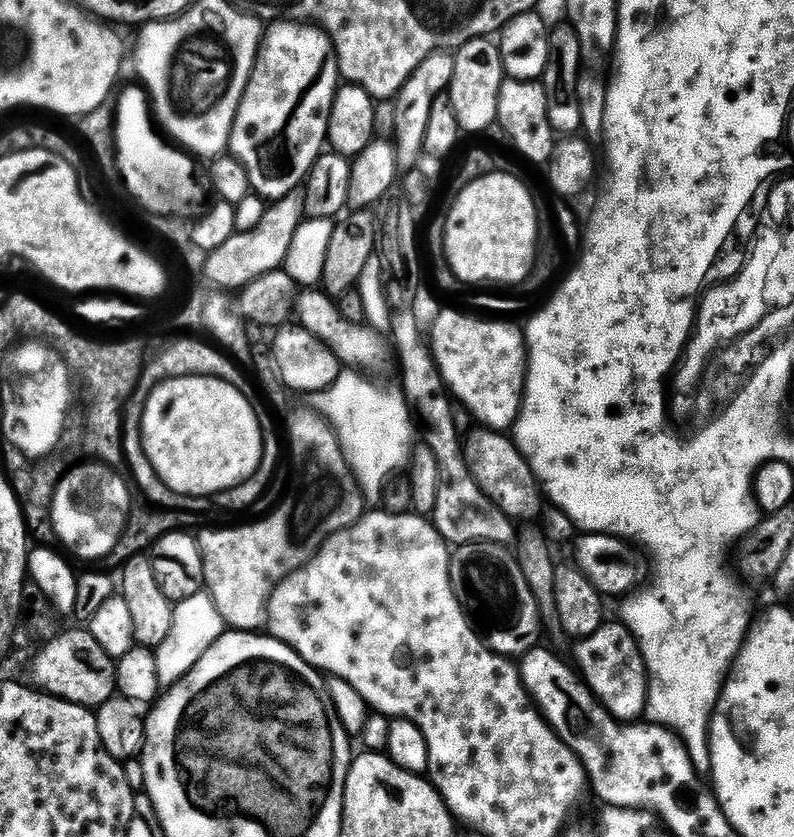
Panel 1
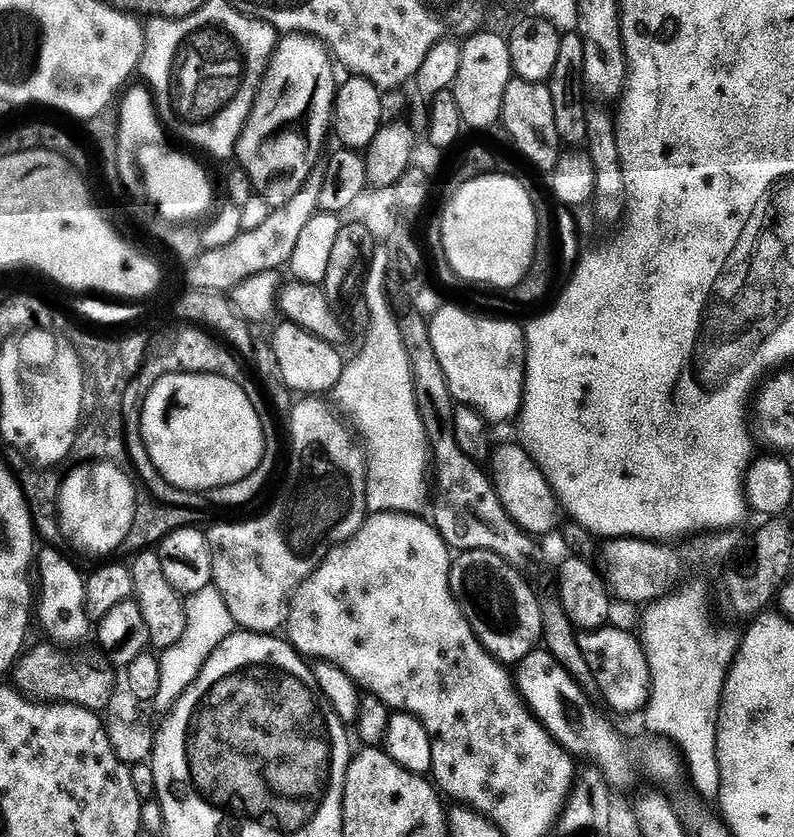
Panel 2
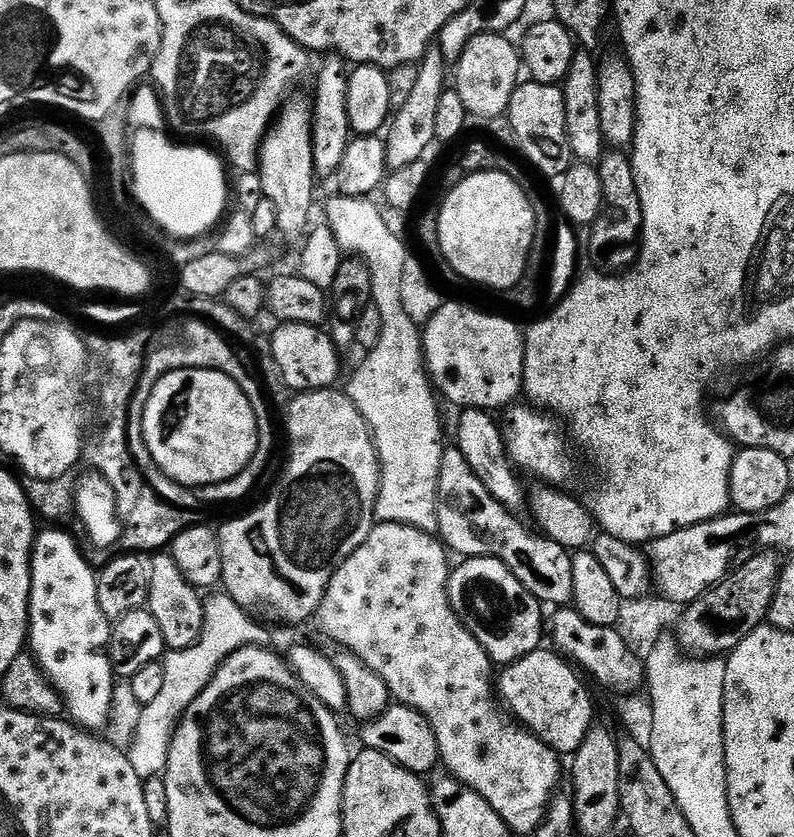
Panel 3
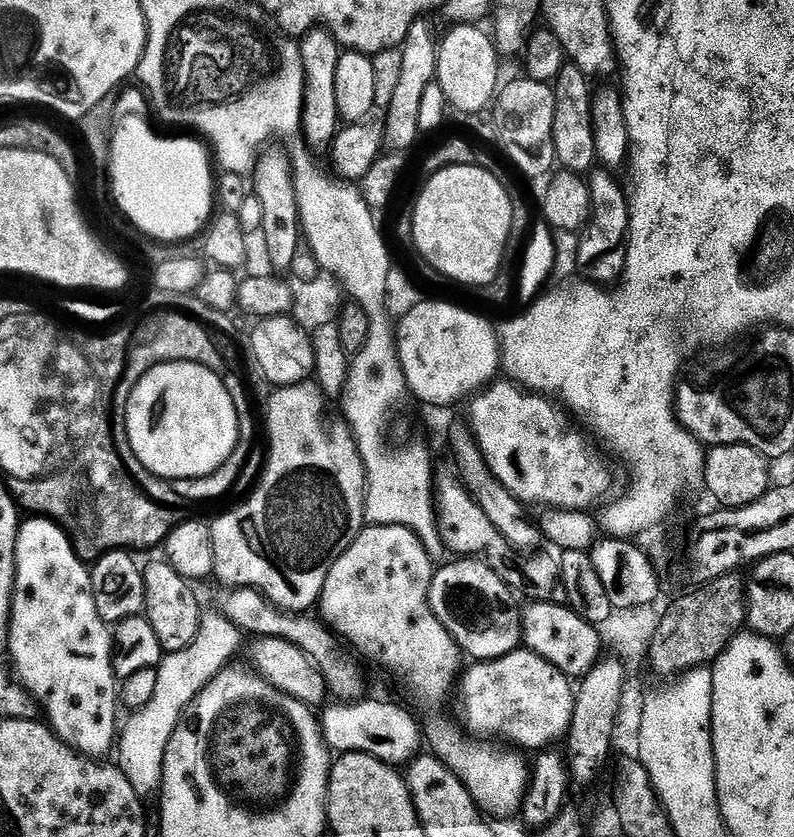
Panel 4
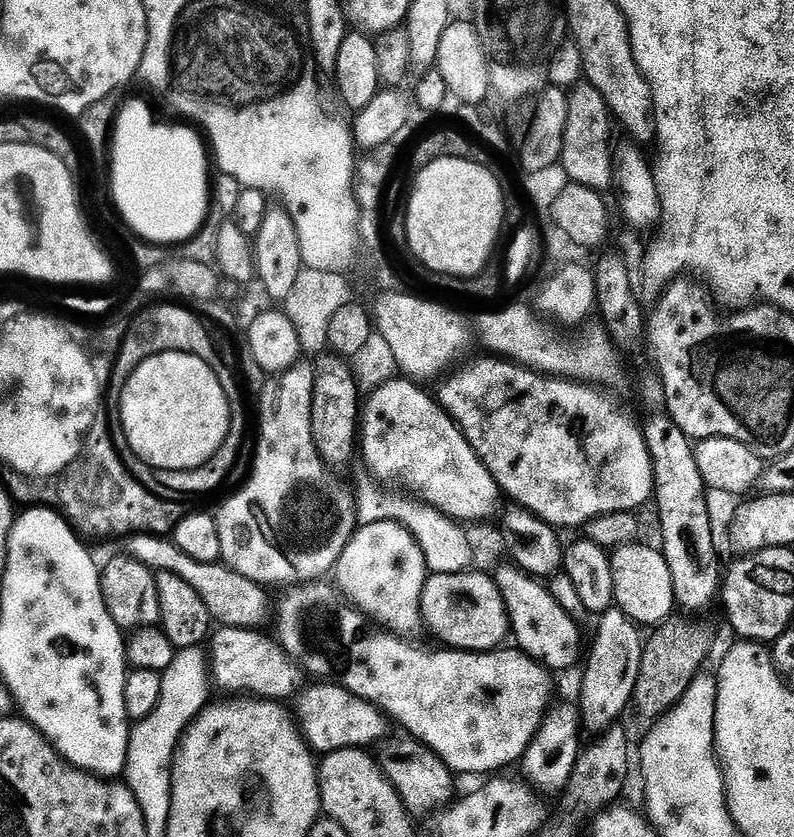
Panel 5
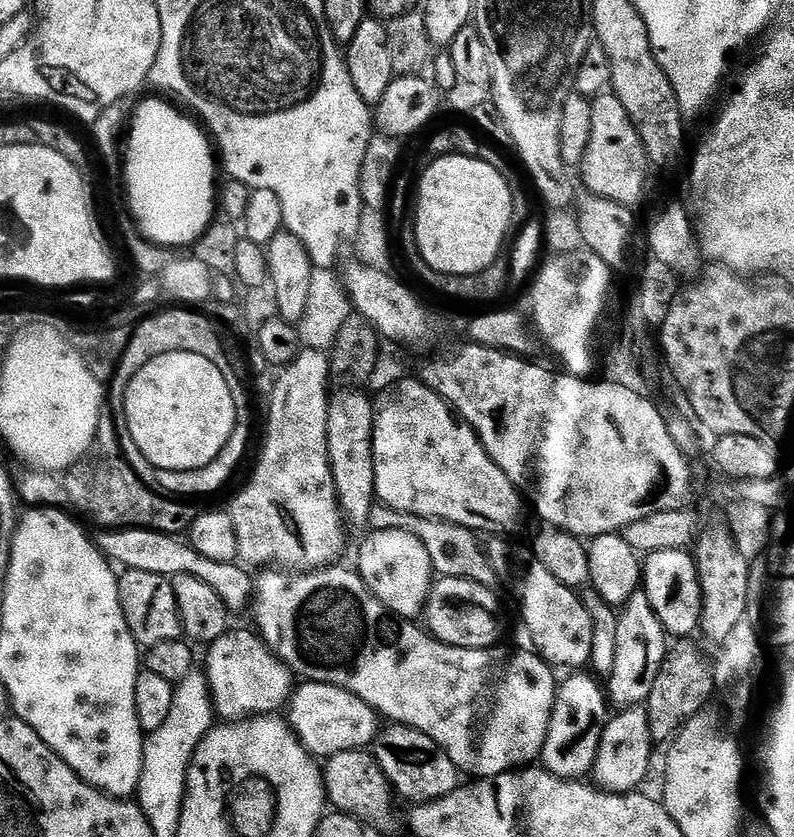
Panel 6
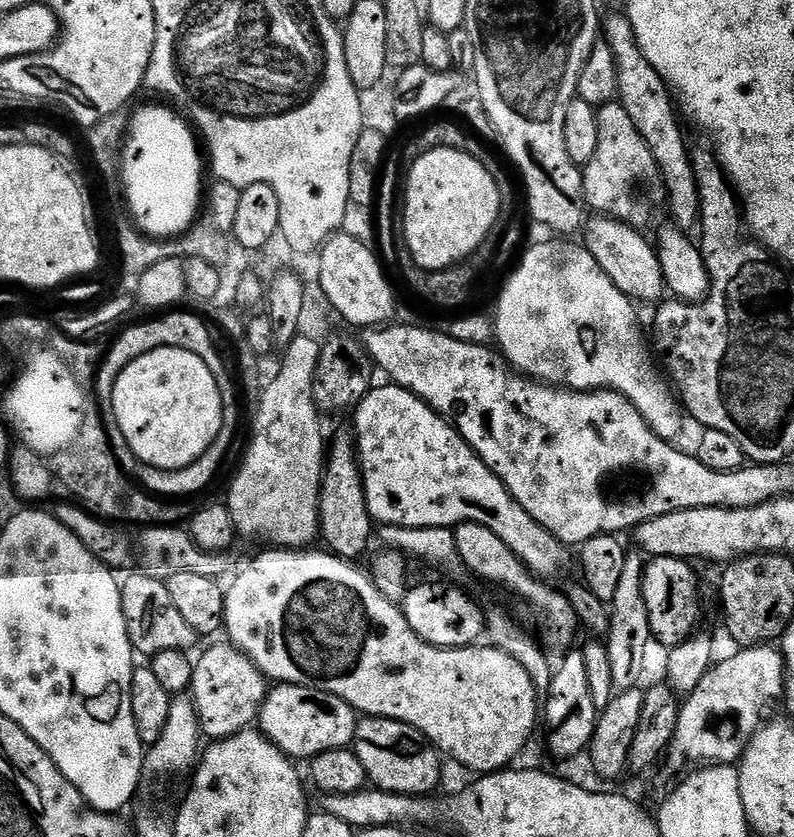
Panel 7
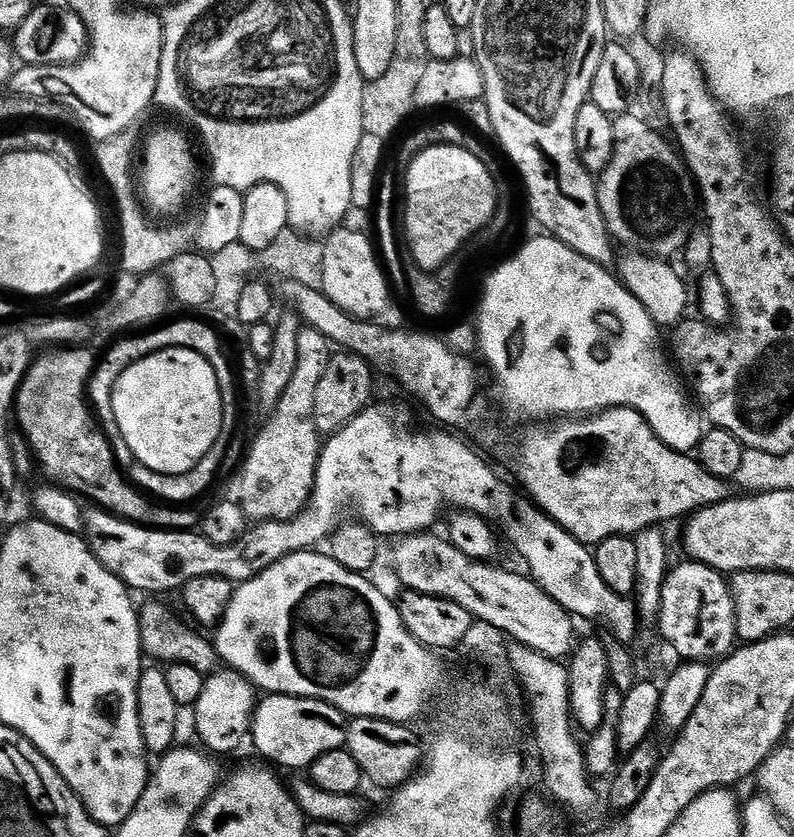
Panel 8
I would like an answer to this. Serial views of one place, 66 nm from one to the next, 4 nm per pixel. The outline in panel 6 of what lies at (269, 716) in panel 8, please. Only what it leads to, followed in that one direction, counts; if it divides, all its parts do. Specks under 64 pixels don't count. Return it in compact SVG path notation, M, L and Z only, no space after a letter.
M309 682L301 685L300 689L297 687L291 693L287 701L286 723L309 756L327 758L339 752L360 750L365 747L363 744L371 745L377 739L377 713L363 700L357 699L346 688L336 685Z

